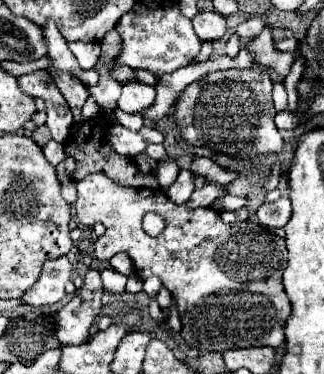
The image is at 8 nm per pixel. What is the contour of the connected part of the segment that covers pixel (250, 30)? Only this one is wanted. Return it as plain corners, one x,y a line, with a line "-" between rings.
254,16
254,18
246,20
246,22
242,22
242,24
236,28
236,32
238,32
240,38
256,38
256,36
262,32
262,28
264,28
262,18

